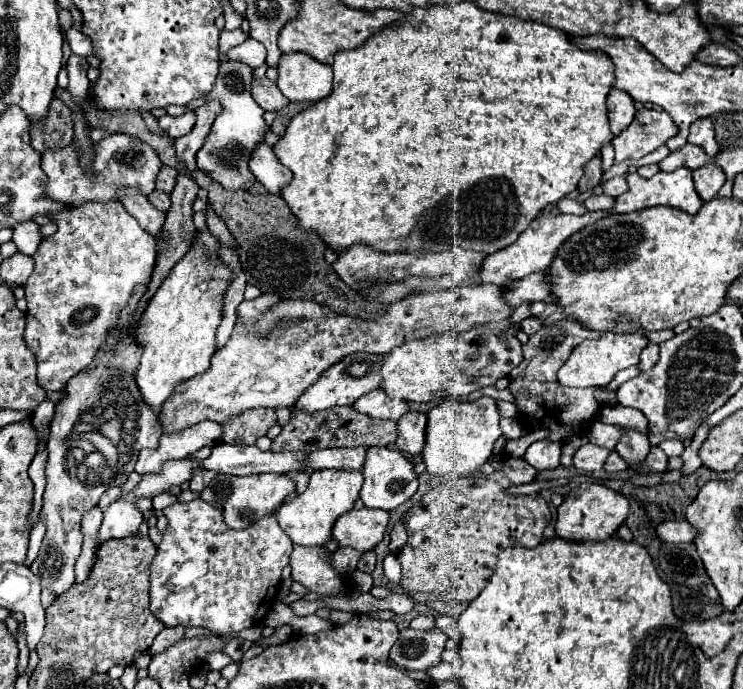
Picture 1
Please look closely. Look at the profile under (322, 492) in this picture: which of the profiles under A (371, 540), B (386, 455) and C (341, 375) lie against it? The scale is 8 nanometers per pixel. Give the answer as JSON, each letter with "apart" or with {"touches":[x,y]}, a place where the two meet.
{"A":{"touches":[336,520]},"B":{"touches":[362,484]},"C":"apart"}

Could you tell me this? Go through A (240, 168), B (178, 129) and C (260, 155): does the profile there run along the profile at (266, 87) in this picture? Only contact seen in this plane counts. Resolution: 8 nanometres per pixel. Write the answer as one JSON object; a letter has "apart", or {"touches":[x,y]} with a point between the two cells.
{"A":{"touches":[253,97]},"B":"apart","C":"apart"}

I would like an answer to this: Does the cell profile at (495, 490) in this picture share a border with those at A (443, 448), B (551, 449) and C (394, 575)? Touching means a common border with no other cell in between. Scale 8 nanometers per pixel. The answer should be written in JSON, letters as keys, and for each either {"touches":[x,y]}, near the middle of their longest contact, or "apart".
{"A":{"touches":[467,476]},"B":"apart","C":{"touches":[400,567]}}

